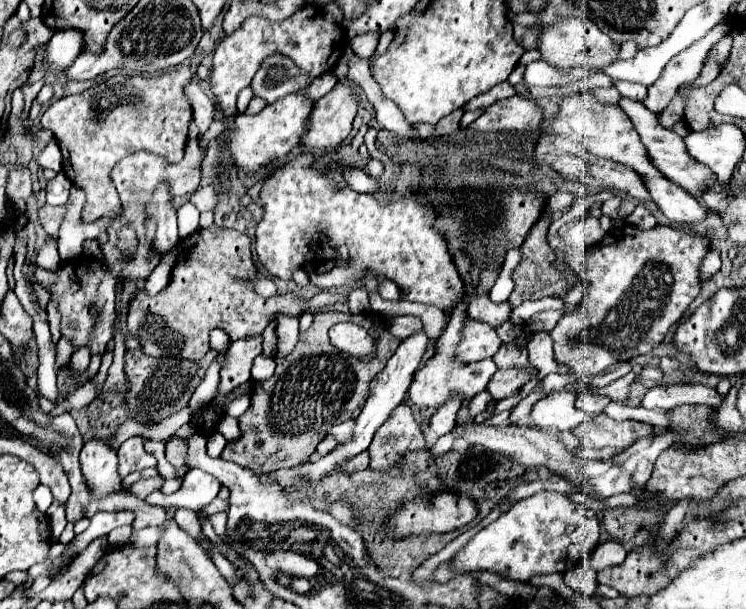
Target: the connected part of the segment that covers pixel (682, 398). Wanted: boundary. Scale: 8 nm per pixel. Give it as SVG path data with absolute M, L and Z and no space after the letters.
M679 383L669 387L653 387L643 397L643 407L649 411L669 411L683 404L688 405L719 405L725 395L719 395L715 389L703 387L699 383Z

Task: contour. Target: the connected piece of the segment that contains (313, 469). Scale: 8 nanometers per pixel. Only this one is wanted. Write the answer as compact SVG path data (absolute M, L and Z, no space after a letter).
M423 329L415 331L413 335L409 335L407 339L401 341L401 345L397 347L395 355L387 361L385 369L371 381L371 395L369 395L365 407L361 409L361 413L359 413L359 417L357 417L357 425L355 425L355 431L353 431L353 439L351 439L349 443L345 443L345 445L335 447L335 449L333 449L331 453L327 453L325 457L321 457L321 459L317 459L317 461L313 461L313 463L305 463L305 465L301 467L301 475L303 475L305 479L309 479L309 481L319 481L319 479L323 479L327 473L337 471L337 467L339 467L341 463L345 463L349 457L355 457L357 453L361 453L361 451L367 449L367 445L371 443L371 437L375 435L375 431L387 421L387 417L395 411L395 407L403 403L405 393L407 393L407 387L411 385L411 377L415 375L415 369L419 369L419 363L421 363L423 355L425 355L427 347L429 347L429 339L427 339L427 333L425 333Z

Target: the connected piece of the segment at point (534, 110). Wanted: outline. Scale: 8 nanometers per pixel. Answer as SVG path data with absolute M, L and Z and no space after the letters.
M519 95L493 103L483 111L483 115L473 121L475 131L519 131L519 129L539 129L541 109Z

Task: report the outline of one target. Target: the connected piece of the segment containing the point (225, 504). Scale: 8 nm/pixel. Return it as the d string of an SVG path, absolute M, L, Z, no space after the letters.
M216 497L211 503L202 508L207 514L215 514L218 512L227 512L229 508L229 501Z

